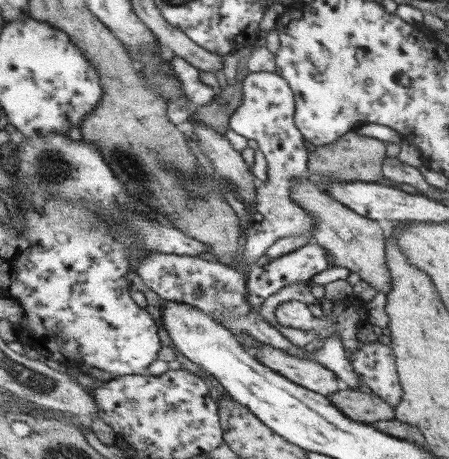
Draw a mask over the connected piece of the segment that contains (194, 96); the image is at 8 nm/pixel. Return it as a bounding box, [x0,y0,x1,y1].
[172,57,219,106]

